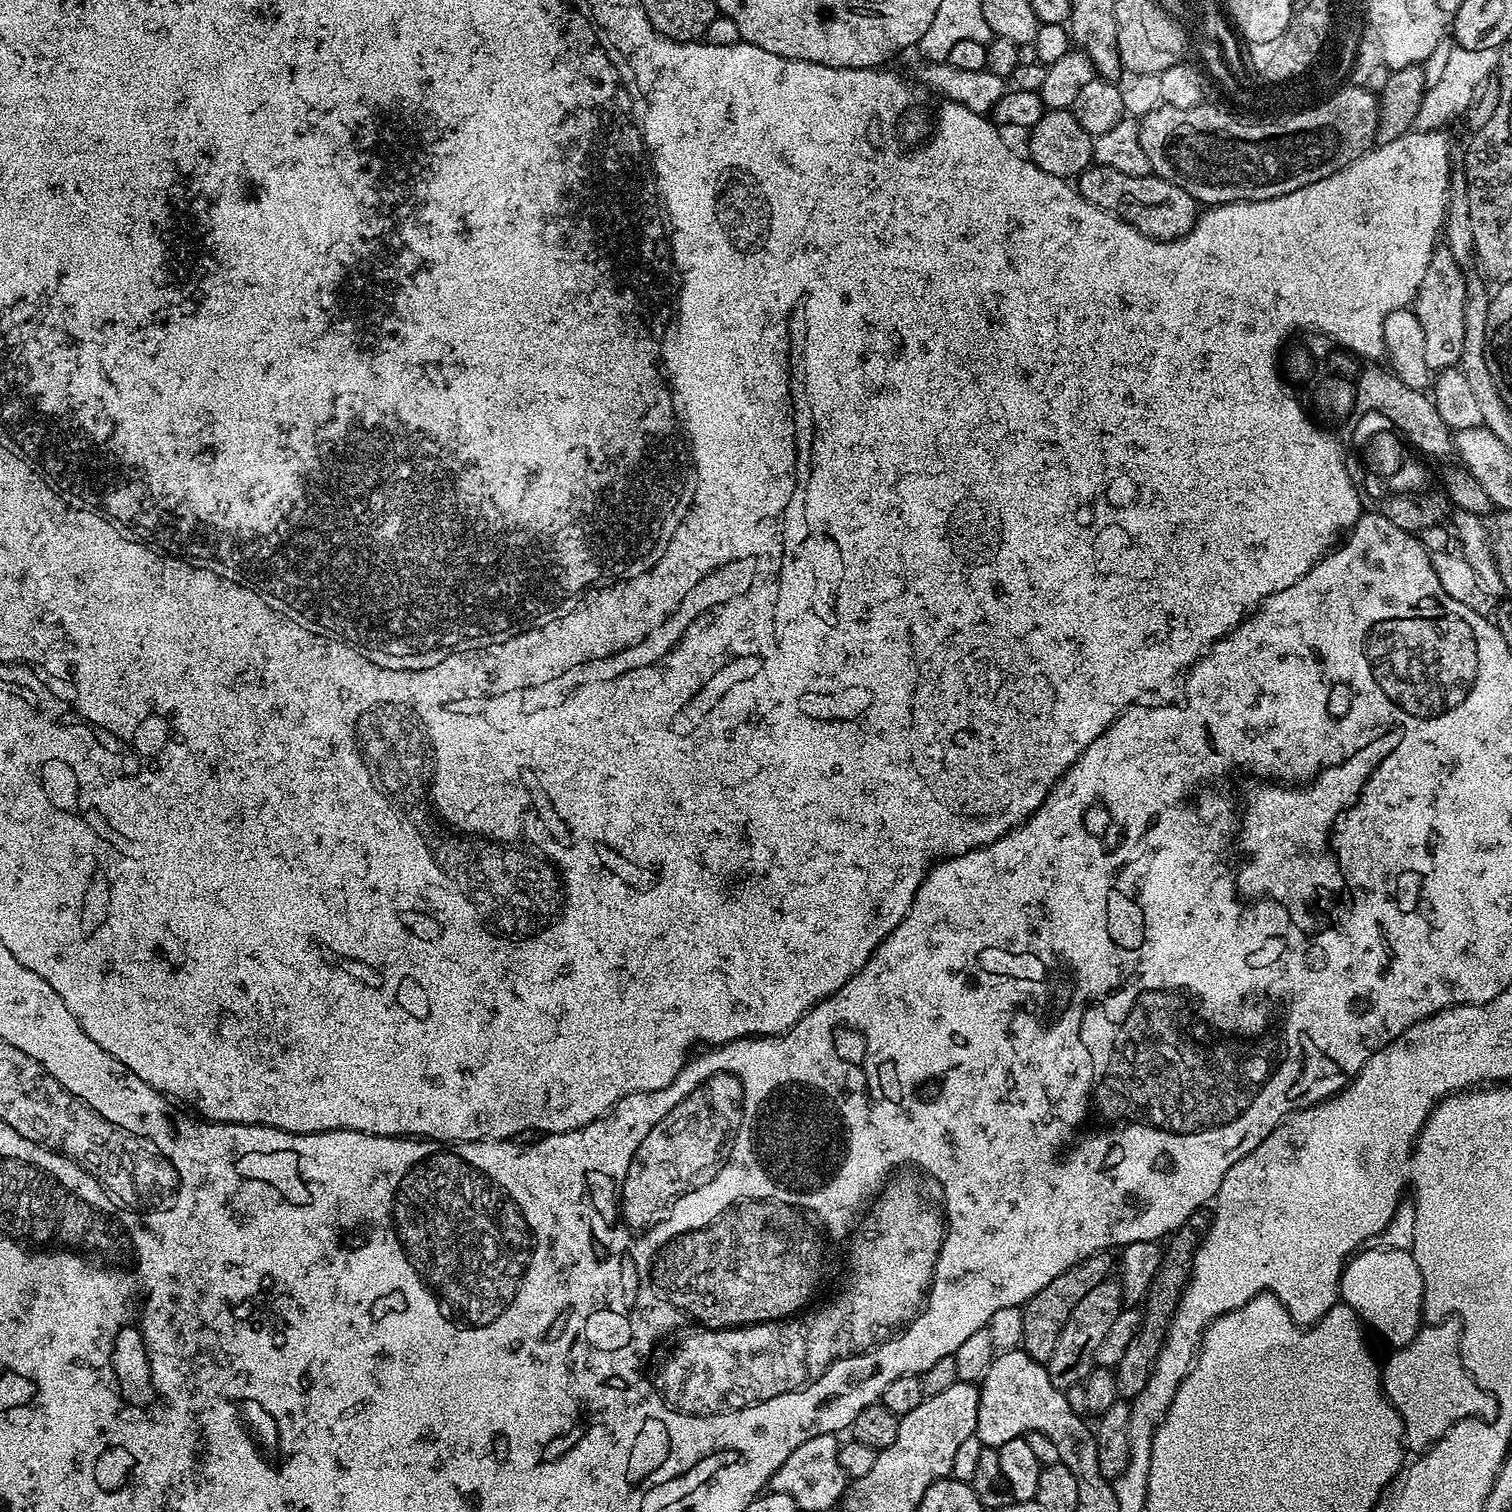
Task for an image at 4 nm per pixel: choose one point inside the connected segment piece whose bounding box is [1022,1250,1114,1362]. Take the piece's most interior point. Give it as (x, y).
(1045, 1314)

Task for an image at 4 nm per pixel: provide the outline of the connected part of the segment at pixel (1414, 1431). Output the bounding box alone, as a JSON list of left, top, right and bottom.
[1383,1318,1500,1453]

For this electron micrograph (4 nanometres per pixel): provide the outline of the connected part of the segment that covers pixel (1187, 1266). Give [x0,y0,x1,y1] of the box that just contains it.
[1114,1210,1210,1402]

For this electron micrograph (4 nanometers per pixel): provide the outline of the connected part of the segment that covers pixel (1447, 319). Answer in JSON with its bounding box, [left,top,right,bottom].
[1414,247,1466,370]

